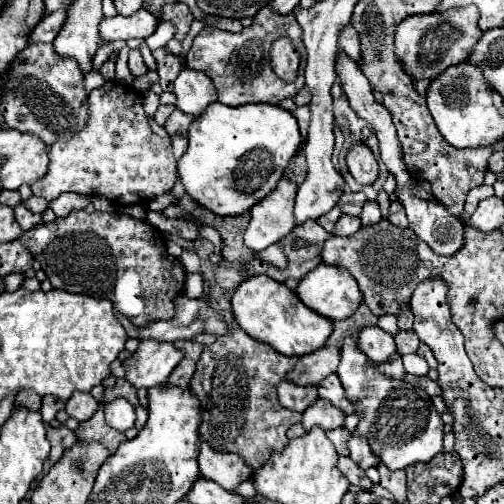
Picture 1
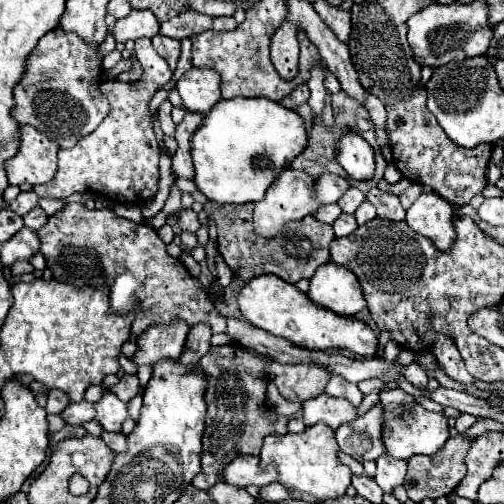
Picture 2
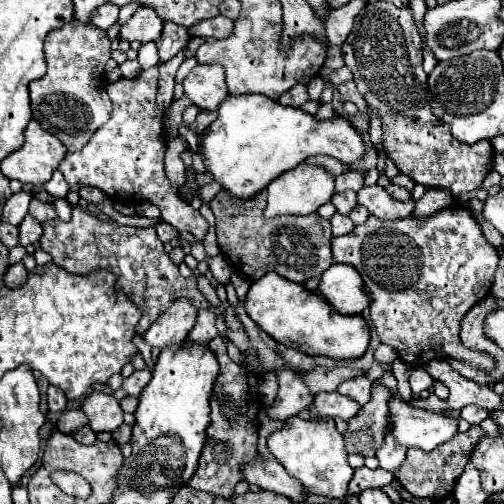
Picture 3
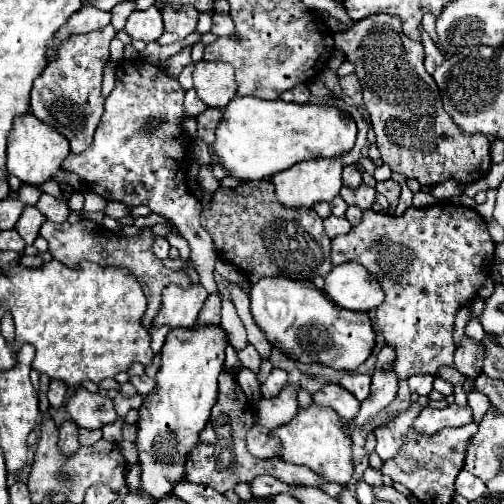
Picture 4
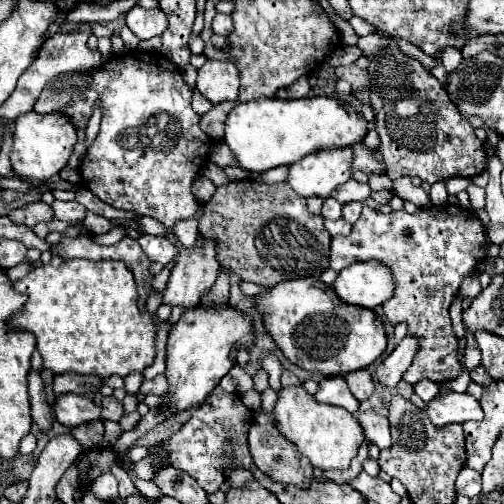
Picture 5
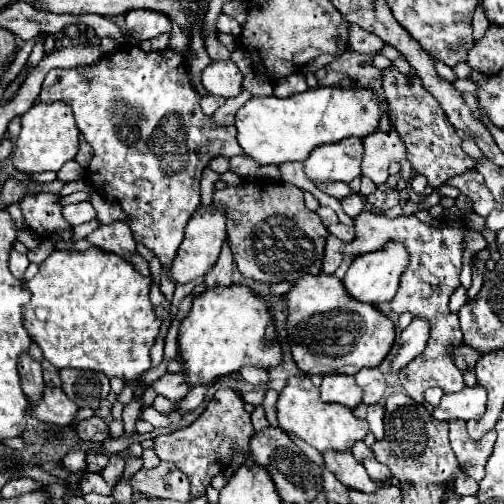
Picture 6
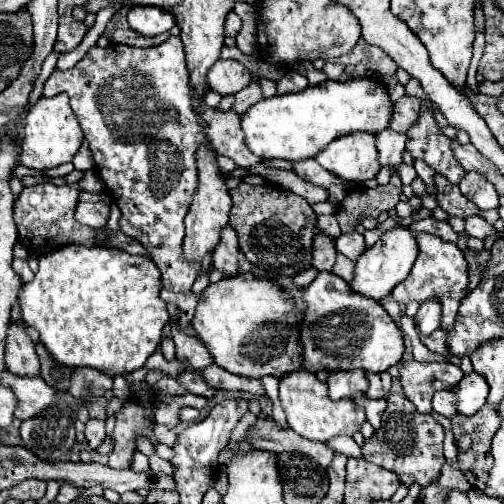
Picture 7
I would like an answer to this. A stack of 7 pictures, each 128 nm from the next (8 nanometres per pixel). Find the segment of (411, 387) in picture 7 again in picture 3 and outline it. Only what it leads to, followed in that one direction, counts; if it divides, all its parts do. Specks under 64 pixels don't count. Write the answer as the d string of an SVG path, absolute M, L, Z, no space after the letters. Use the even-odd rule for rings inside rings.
M452 206L444 212L436 212L436 216L422 222L412 220L412 216L394 222L384 222L376 216L370 216L350 234L332 238L332 254L334 262L350 264L358 270L368 294L372 296L370 318L378 330L380 340L384 344L390 344L406 364L424 366L432 358L456 358L484 372L496 370L496 360L490 354L472 350L460 340L460 322L464 314L488 296L498 266L496 248L482 236L478 222L466 208Z

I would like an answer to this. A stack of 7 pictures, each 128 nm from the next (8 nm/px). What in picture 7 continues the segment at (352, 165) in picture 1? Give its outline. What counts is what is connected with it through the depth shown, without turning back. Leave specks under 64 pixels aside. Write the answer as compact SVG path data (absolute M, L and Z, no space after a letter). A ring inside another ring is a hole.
M358 78L348 82L326 80L318 86L308 86L300 94L282 94L256 102L242 116L240 124L246 136L246 146L262 160L288 160L300 162L314 158L332 140L352 134L370 132L378 134L388 126L392 116L392 104L388 90L370 78Z

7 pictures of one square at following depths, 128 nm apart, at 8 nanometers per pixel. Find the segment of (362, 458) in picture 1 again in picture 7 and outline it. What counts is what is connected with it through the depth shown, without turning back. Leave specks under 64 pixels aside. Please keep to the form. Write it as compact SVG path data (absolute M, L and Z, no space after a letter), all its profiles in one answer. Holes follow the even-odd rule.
M428 300L420 306L416 318L414 318L416 328L420 334L430 336L438 326L440 326L440 304L436 304L436 300Z

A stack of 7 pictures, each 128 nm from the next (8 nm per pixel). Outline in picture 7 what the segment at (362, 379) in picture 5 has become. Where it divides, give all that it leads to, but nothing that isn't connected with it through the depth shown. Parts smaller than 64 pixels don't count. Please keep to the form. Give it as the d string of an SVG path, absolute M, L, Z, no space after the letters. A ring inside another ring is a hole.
M378 372L378 374L366 374L366 380L370 384L366 396L368 398L386 398L390 390L390 374L388 372Z

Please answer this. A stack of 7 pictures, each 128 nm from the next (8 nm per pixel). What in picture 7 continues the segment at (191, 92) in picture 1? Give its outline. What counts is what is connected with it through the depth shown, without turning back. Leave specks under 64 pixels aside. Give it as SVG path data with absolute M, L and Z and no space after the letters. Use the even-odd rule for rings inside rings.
M218 60L208 70L208 86L210 90L226 96L236 94L250 84L250 72L236 60Z

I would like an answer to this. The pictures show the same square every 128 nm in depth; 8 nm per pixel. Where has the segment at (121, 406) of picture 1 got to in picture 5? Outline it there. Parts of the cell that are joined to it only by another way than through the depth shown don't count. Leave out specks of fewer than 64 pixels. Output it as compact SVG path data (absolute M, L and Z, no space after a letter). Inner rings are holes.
M64 394L54 402L54 416L60 424L68 428L76 428L94 420L102 420L102 406L98 406L88 396L80 394Z

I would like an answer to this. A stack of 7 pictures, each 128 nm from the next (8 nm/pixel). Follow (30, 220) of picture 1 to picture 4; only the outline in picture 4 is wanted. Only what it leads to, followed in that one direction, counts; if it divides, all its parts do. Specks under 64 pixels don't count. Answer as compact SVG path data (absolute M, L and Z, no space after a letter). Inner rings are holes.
M42 194L40 200L38 200L38 204L36 204L36 208L38 208L48 220L58 222L58 224L64 222L66 216L70 214L68 204L62 202L62 200L58 200L58 198L52 198L50 194Z

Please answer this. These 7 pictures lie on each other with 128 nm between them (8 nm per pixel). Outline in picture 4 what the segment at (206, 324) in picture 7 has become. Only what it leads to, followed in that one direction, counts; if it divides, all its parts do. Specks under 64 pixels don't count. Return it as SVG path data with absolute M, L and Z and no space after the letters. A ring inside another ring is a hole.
M194 326L192 332L170 332L166 336L166 342L162 346L162 366L156 374L156 386L154 390L144 396L144 404L140 406L140 418L136 422L138 434L136 434L136 448L138 448L138 466L142 470L140 474L140 488L138 494L146 500L158 502L164 496L172 492L172 488L186 476L186 460L190 450L198 444L200 432L210 420L210 410L218 396L218 374L224 366L224 350L226 350L226 334L220 326L216 328L198 328Z

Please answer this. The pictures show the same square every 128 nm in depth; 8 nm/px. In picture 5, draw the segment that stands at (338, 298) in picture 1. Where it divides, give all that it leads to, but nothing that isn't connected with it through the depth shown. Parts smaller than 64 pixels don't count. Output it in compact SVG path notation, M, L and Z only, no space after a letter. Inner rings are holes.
M350 264L338 272L332 290L346 304L376 308L394 292L394 280L388 268L380 264Z

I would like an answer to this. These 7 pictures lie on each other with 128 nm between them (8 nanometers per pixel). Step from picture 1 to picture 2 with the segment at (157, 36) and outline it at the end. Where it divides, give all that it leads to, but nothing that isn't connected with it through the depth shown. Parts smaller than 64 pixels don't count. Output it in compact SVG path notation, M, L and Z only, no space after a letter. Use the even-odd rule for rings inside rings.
M186 10L174 18L170 18L168 22L160 24L160 34L168 36L168 38L188 38L192 34L204 32L204 30L218 30L218 32L226 32L226 30L234 30L238 24L234 18L210 18L206 14L194 12L194 10Z

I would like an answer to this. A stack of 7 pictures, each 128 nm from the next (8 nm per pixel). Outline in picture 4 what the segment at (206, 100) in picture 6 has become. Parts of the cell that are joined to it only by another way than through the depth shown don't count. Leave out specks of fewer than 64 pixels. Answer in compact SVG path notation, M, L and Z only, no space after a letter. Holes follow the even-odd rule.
M193 88L186 91L184 98L184 110L186 113L196 117L206 110L206 108L207 106L201 100L198 100L198 96L196 96ZM192 94L194 94L194 96L192 96Z

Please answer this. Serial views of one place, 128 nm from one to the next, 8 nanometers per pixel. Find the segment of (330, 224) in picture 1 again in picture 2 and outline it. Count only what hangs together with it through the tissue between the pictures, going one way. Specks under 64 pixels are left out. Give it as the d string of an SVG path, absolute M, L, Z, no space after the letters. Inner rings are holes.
M328 204L328 206L324 206L324 208L318 208L318 212L316 212L314 216L316 216L320 222L324 222L324 224L332 224L340 214L342 214L342 210L340 210L338 204Z

